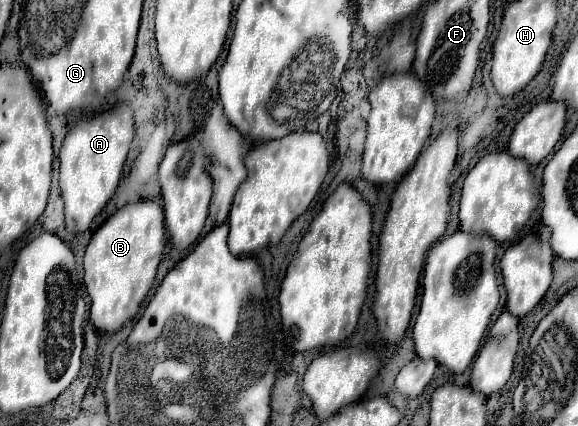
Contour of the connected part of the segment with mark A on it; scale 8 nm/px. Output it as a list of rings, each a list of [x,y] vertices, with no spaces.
[[[116,106],[90,120],[76,122],[60,148],[60,190],[66,212],[66,230],[84,232],[108,204],[122,178],[124,162],[134,138],[134,120],[130,106]]]

